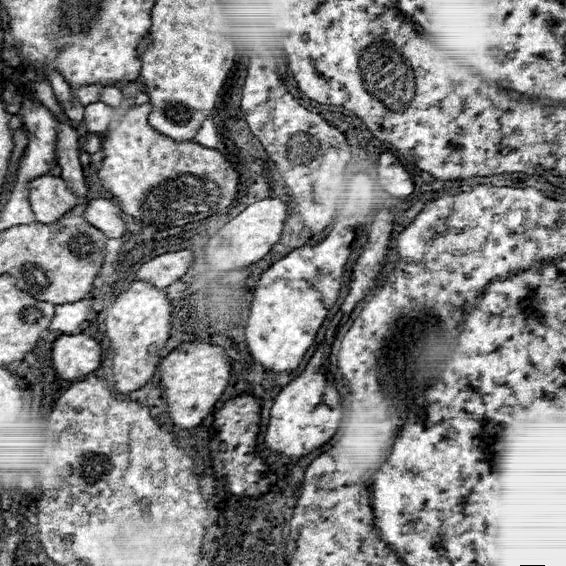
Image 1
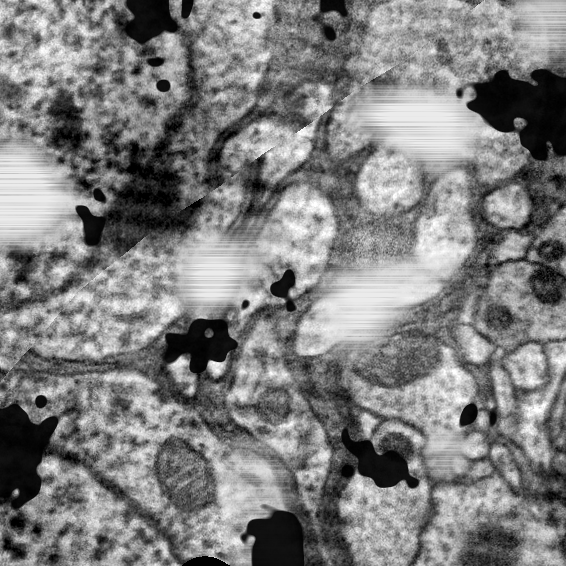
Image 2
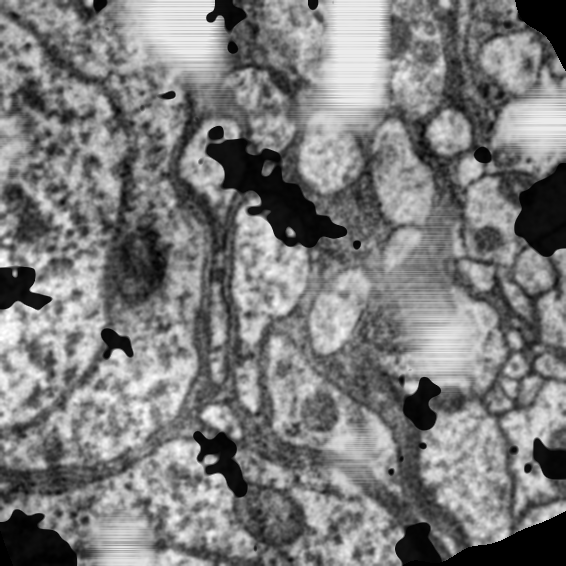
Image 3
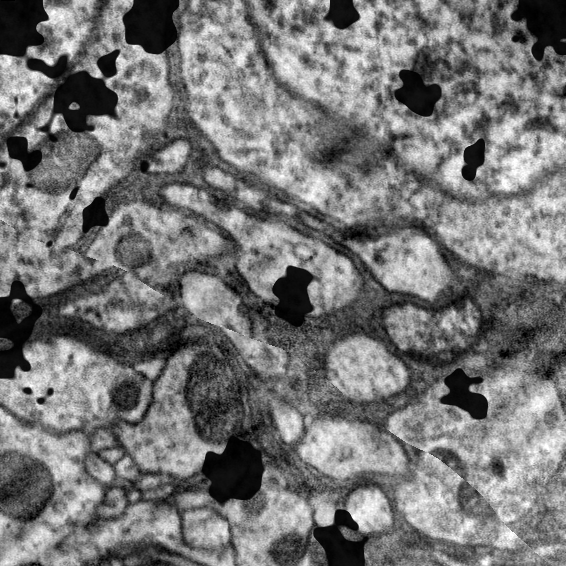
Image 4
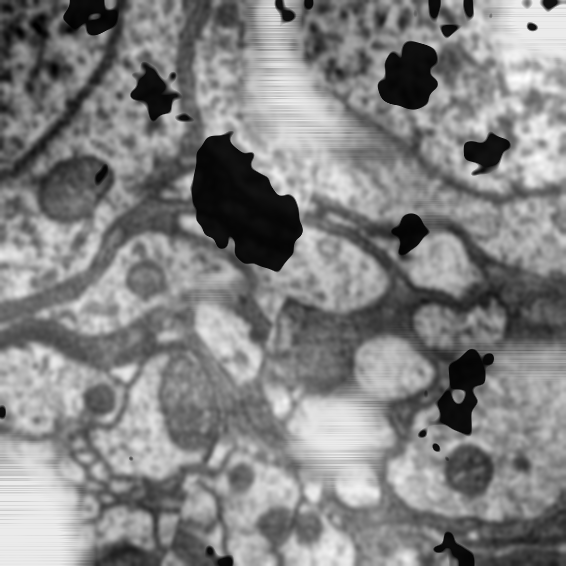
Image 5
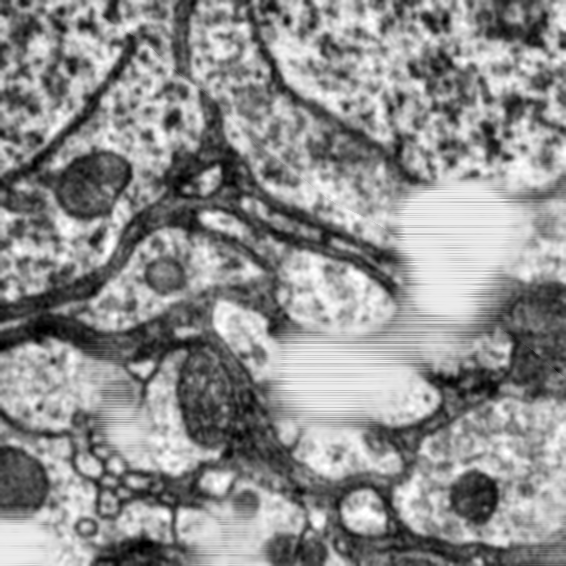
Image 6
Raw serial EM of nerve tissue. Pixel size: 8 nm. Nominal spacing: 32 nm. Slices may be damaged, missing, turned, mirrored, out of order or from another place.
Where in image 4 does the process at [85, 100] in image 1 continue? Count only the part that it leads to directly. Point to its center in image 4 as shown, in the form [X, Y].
[103, 471]

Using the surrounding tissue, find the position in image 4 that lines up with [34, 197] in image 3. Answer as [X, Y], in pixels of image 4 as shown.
[448, 83]

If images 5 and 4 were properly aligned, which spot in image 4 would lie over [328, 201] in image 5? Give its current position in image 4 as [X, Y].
[302, 204]

